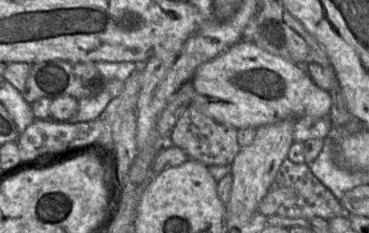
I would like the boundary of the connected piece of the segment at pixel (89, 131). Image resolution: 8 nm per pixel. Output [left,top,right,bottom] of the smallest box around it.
[16,119,105,163]

